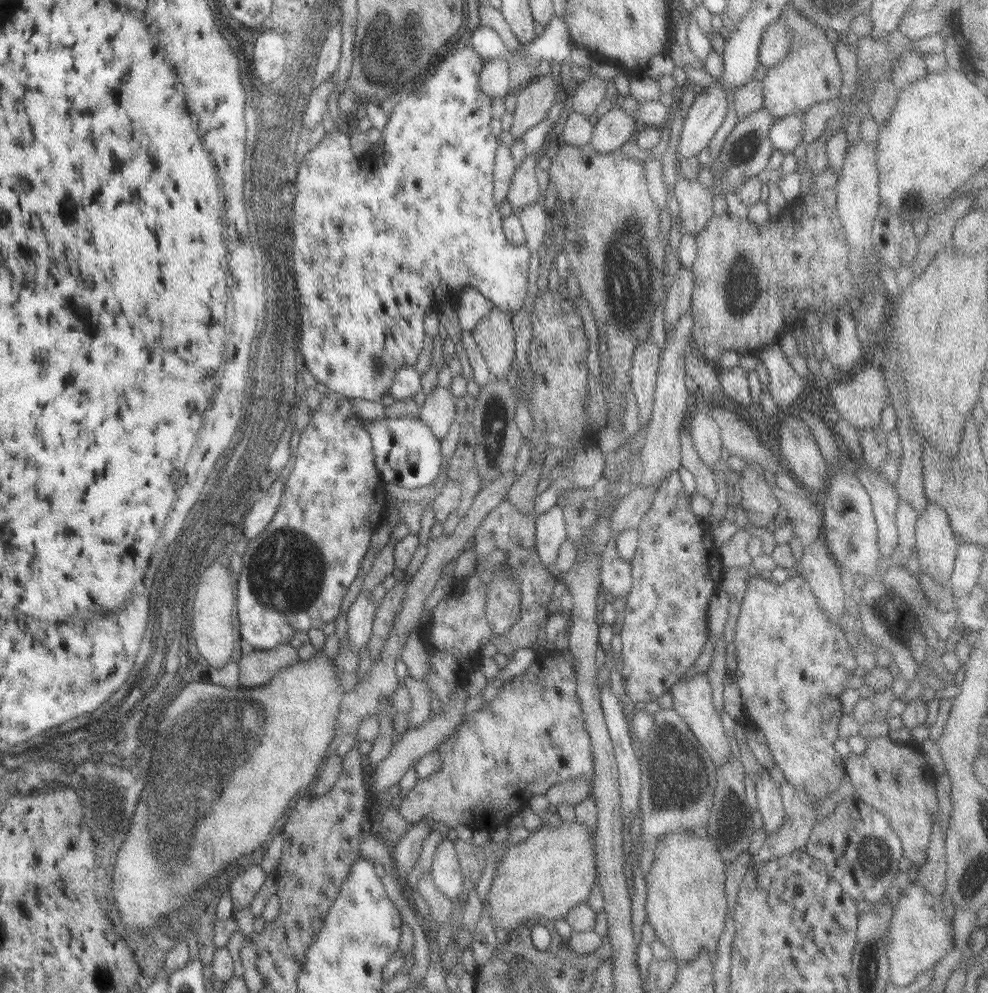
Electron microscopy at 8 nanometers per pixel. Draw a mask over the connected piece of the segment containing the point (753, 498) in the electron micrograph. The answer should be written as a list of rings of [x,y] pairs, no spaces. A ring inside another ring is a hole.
[[[746,464],[746,466],[741,470],[739,475],[739,492],[741,492],[741,503],[740,508],[744,511],[744,514],[746,515],[746,520],[748,524],[750,525],[750,529],[756,529],[756,528],[765,528],[767,524],[772,524],[774,515],[777,513],[777,507],[778,503],[775,499],[774,493],[772,492],[772,489],[770,488],[769,484],[767,483],[767,480],[765,479],[765,476],[760,476],[755,472],[752,468],[752,466],[747,466],[751,464]]]

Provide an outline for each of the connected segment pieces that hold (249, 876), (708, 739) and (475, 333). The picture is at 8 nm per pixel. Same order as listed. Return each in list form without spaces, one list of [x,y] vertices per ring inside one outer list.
[[[256,864],[243,867],[231,881],[229,881],[229,896],[233,909],[249,908],[249,904],[253,900],[257,890],[263,883],[266,874],[261,871],[261,867]]]
[[[696,673],[687,681],[676,681],[668,689],[671,694],[671,702],[673,703],[673,712],[683,720],[685,726],[689,728],[691,734],[695,736],[697,742],[701,745],[704,752],[711,757],[711,761],[716,765],[724,763],[731,749],[729,740],[726,737],[727,732],[723,730],[720,716],[717,715],[713,704],[711,703],[711,686],[705,674]]]
[[[491,307],[489,313],[477,321],[470,333],[492,379],[503,379],[509,372],[514,357],[514,333],[510,314]]]

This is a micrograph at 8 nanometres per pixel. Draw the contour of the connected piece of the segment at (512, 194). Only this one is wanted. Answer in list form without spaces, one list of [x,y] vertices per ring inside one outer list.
[[[525,155],[519,166],[515,167],[506,200],[511,207],[512,214],[523,209],[525,205],[538,201],[539,192],[535,180],[535,160],[539,155]]]

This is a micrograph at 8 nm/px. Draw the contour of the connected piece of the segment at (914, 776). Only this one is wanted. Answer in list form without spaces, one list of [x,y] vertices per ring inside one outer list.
[[[887,735],[866,738],[865,750],[862,754],[850,753],[843,758],[844,773],[849,777],[856,798],[871,805],[875,811],[887,819],[889,827],[899,839],[902,856],[907,858],[910,864],[916,866],[925,861],[927,845],[929,845],[929,831],[931,831],[931,815],[937,814],[936,775],[924,764],[922,758],[923,756],[917,750],[893,741]]]

